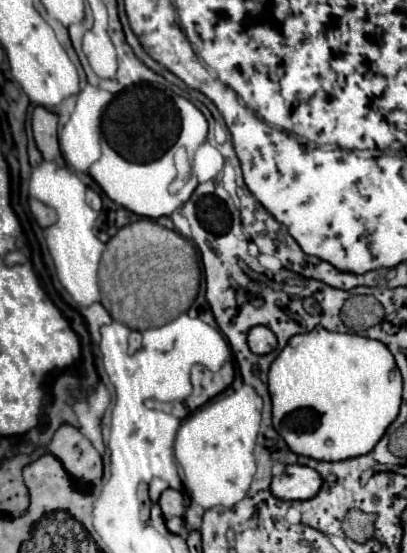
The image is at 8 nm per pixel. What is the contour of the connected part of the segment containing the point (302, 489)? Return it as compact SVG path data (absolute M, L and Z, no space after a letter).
M286 465L284 473L272 479L272 493L278 499L312 499L322 487L322 477L306 465Z

